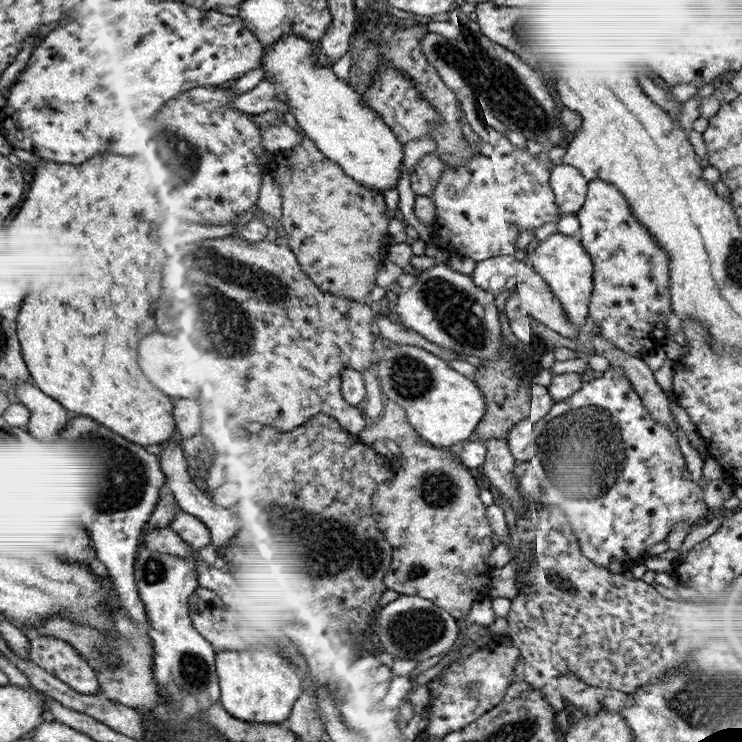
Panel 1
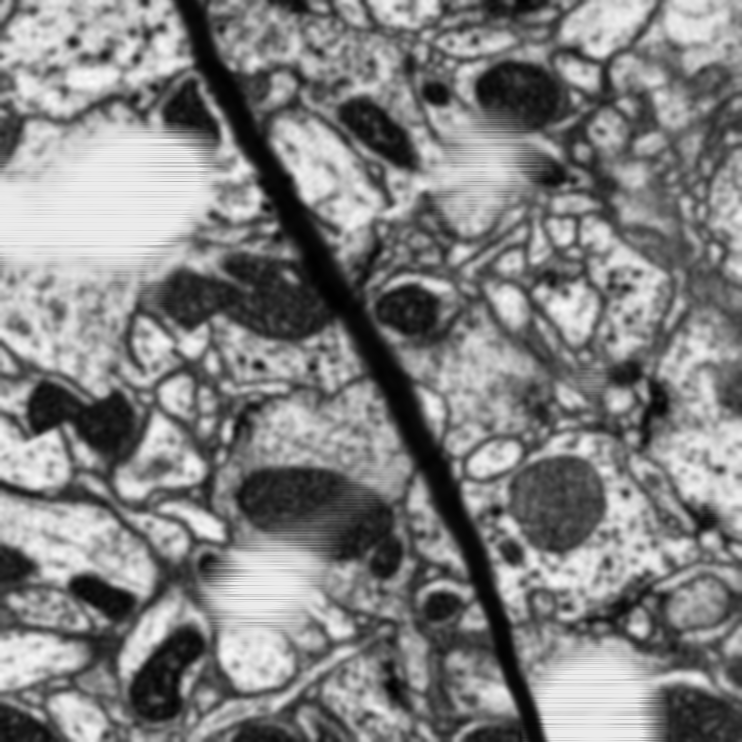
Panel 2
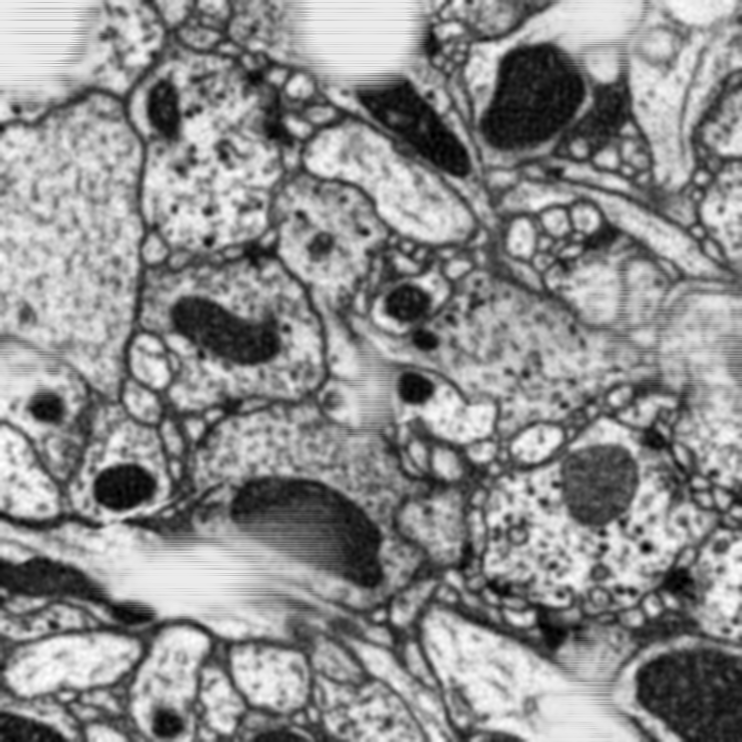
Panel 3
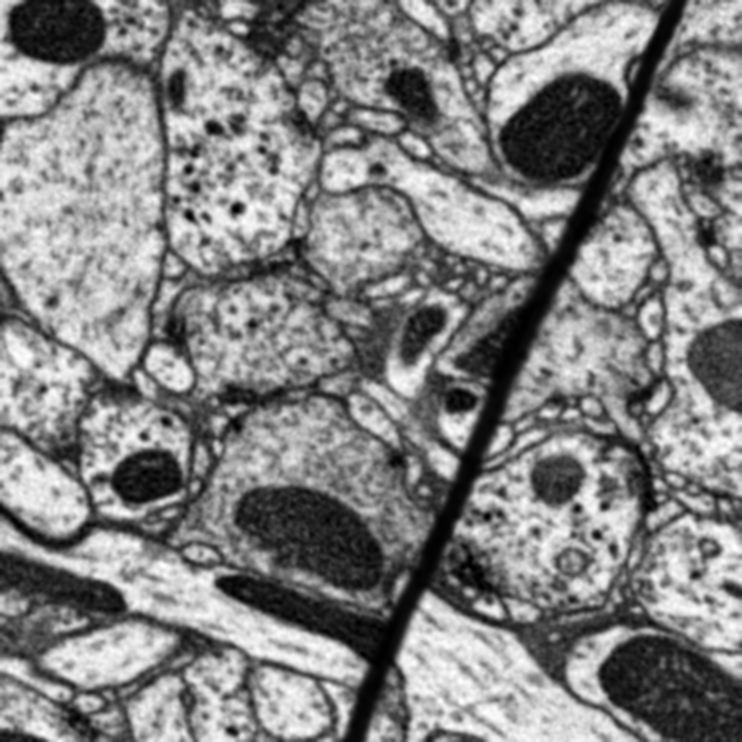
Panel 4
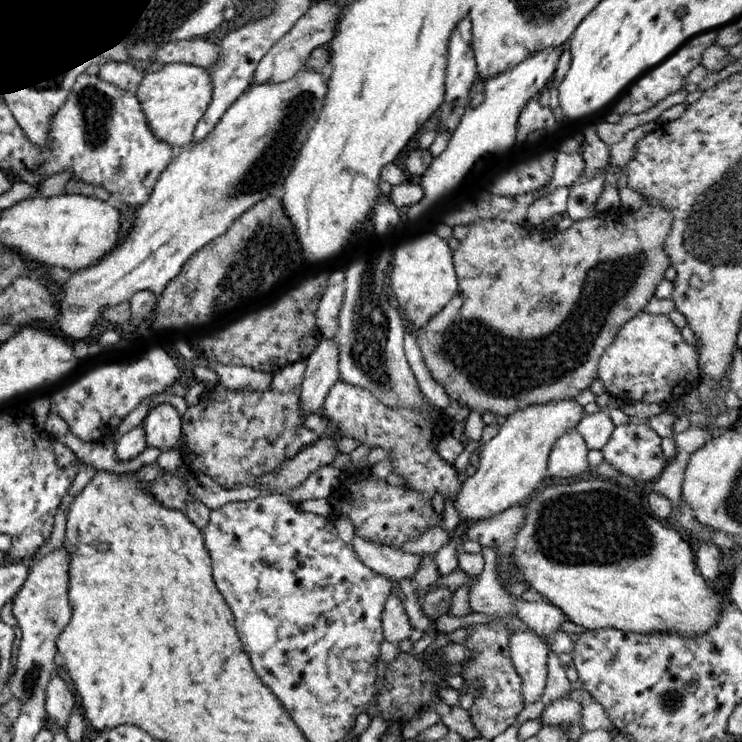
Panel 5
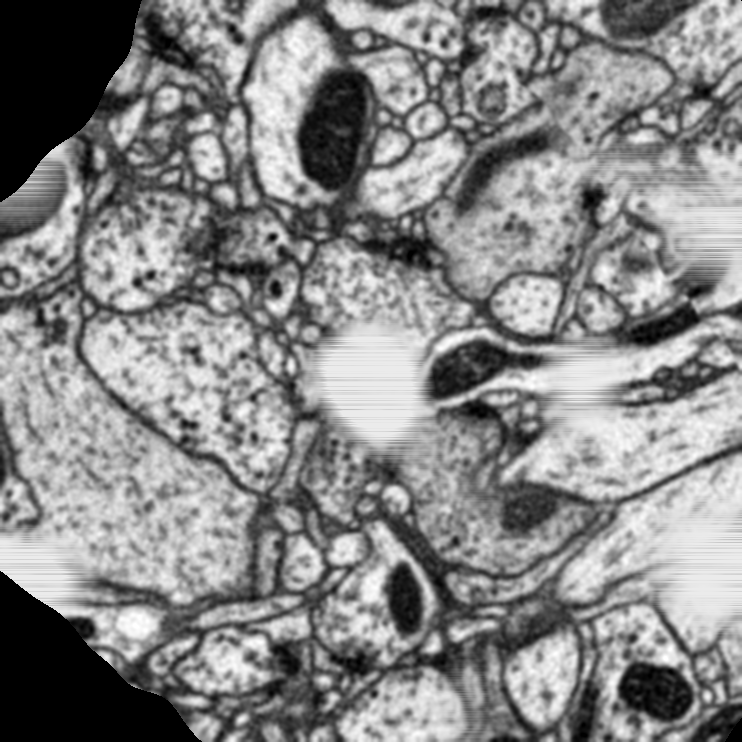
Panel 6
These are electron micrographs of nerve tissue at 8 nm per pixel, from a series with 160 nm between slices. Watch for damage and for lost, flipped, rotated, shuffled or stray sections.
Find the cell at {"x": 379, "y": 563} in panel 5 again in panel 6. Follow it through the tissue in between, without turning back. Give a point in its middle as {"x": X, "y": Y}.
{"x": 272, "y": 356}

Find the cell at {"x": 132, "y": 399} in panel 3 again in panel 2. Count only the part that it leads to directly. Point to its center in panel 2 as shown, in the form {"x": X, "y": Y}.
{"x": 175, "y": 393}

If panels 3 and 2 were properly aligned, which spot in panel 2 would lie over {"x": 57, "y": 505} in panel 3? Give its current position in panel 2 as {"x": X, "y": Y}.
{"x": 77, "y": 483}

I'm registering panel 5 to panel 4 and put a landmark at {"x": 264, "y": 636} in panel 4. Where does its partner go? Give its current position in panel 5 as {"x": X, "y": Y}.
{"x": 174, "y": 189}

